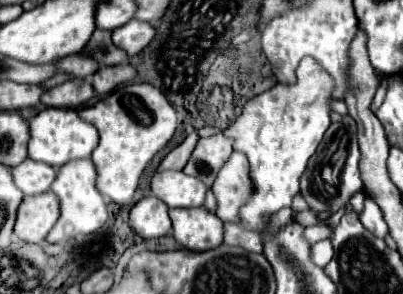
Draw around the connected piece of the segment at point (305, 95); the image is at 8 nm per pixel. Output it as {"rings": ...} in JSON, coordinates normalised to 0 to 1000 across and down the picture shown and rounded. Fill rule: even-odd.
{"rings":[[[754,194],[734,235],[734,282],[685,282],[675,303],[620,337],[605,350],[600,391],[556,446],[556,459],[581,473],[581,507],[605,520],[625,568],[630,656],[596,718],[596,765],[605,779],[645,786],[655,724],[685,724],[700,704],[725,697],[725,670],[739,656],[744,595],[819,432],[824,316],[829,262],[809,255],[789,207]]]}

